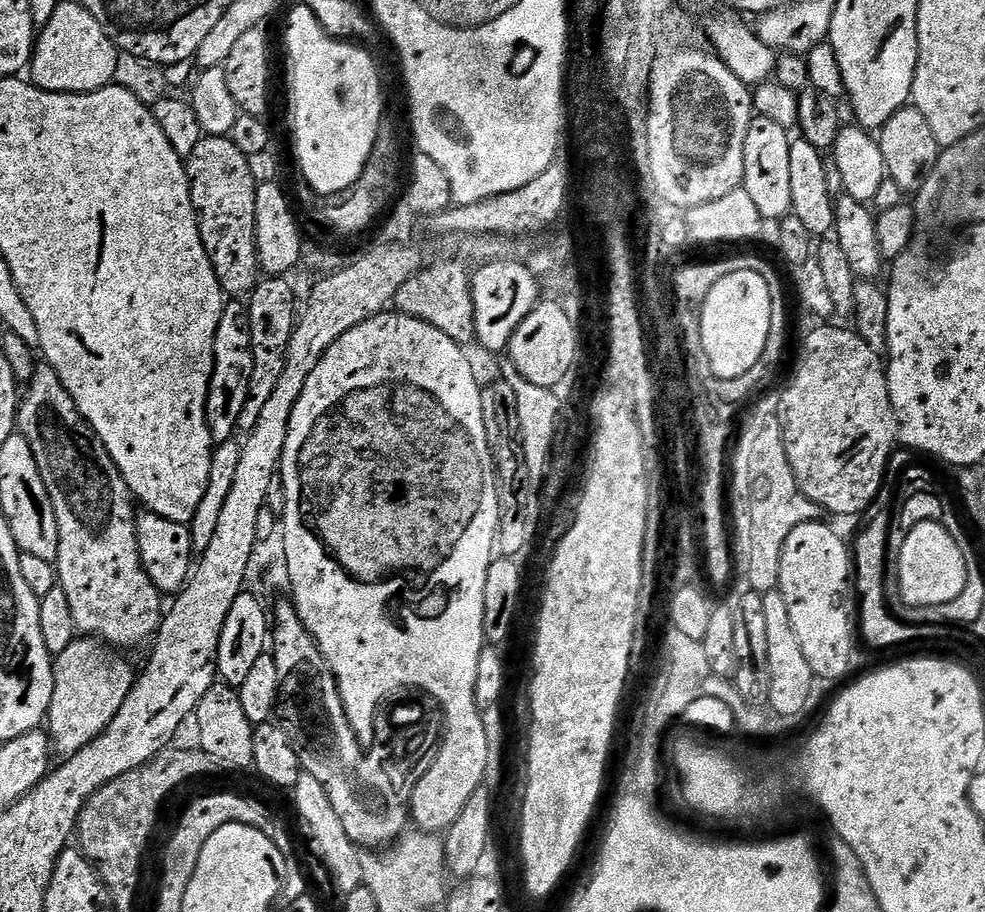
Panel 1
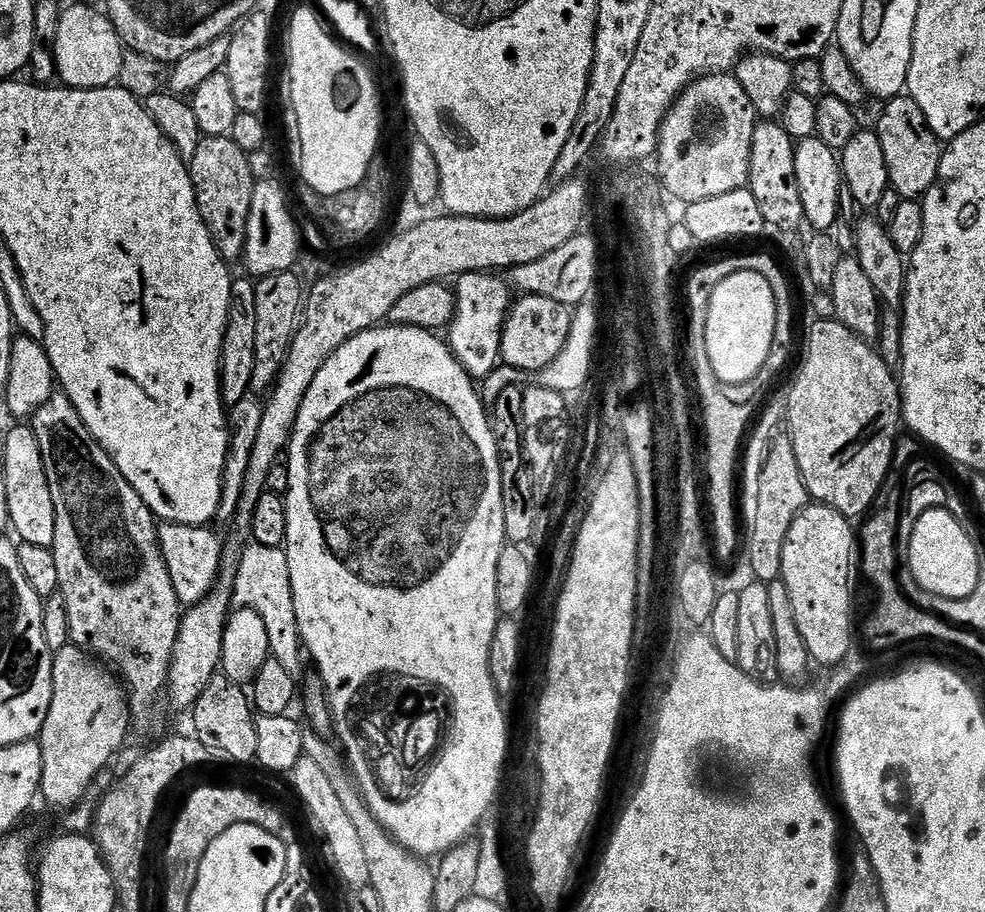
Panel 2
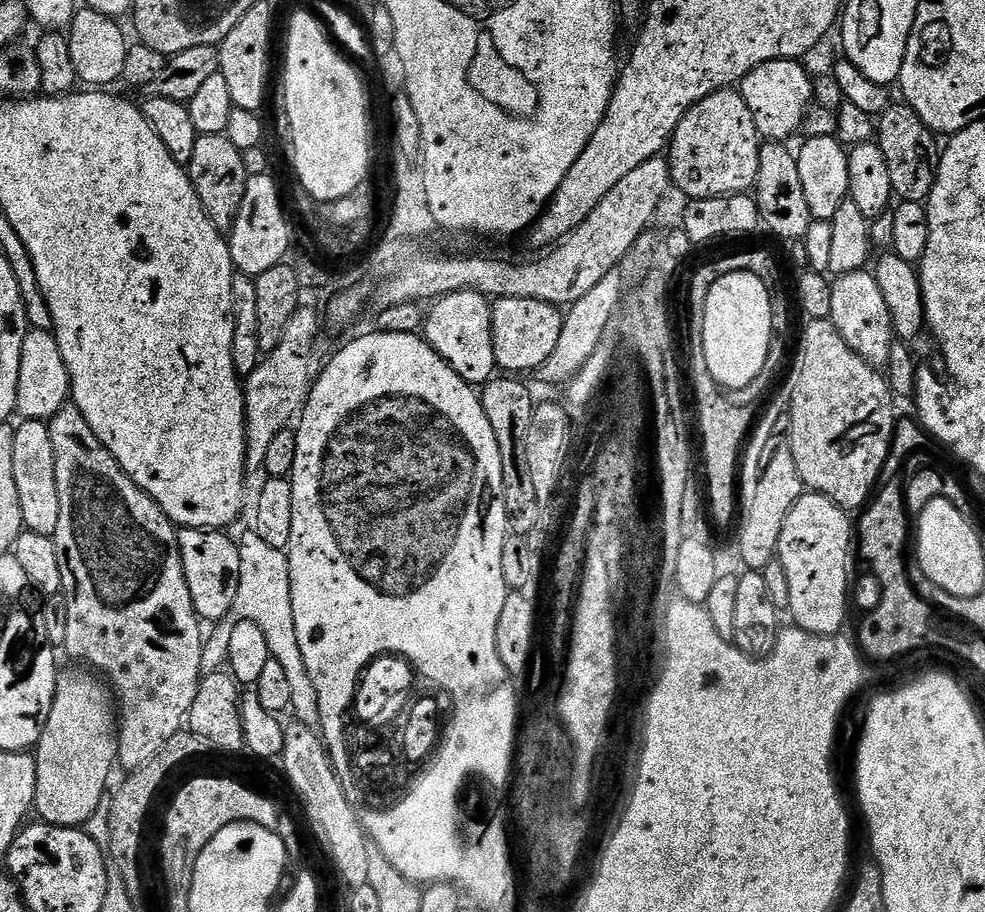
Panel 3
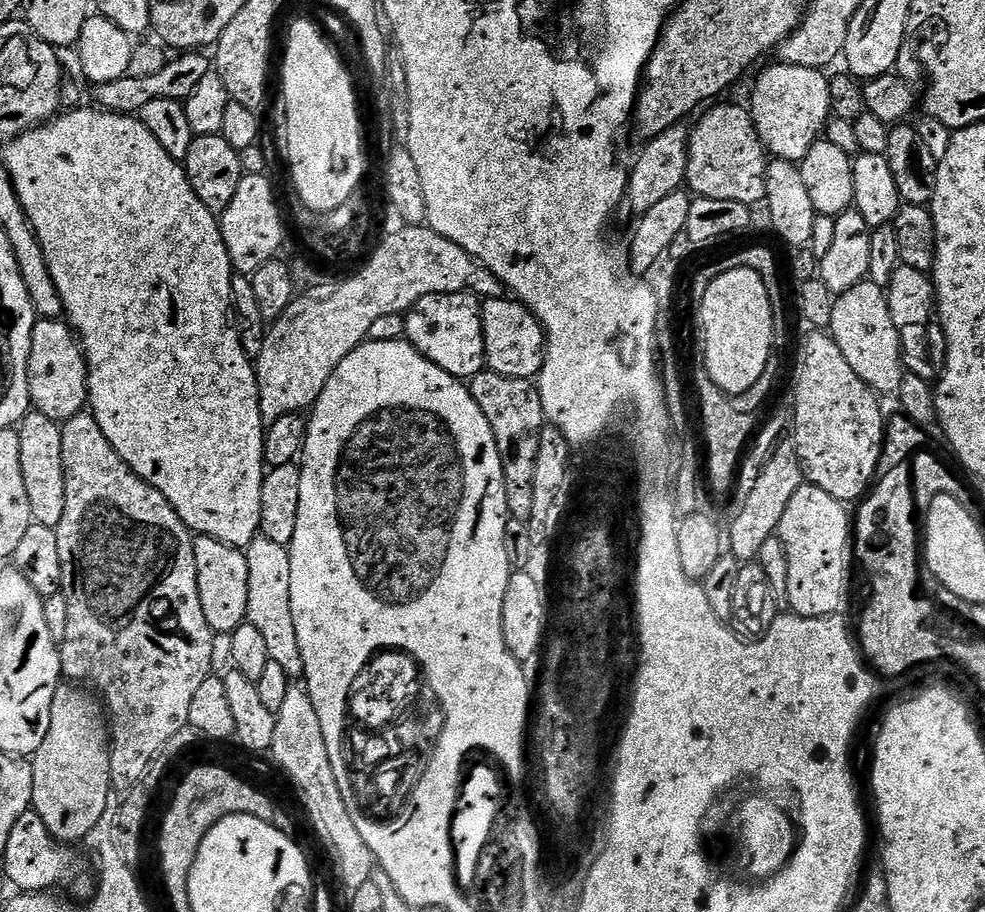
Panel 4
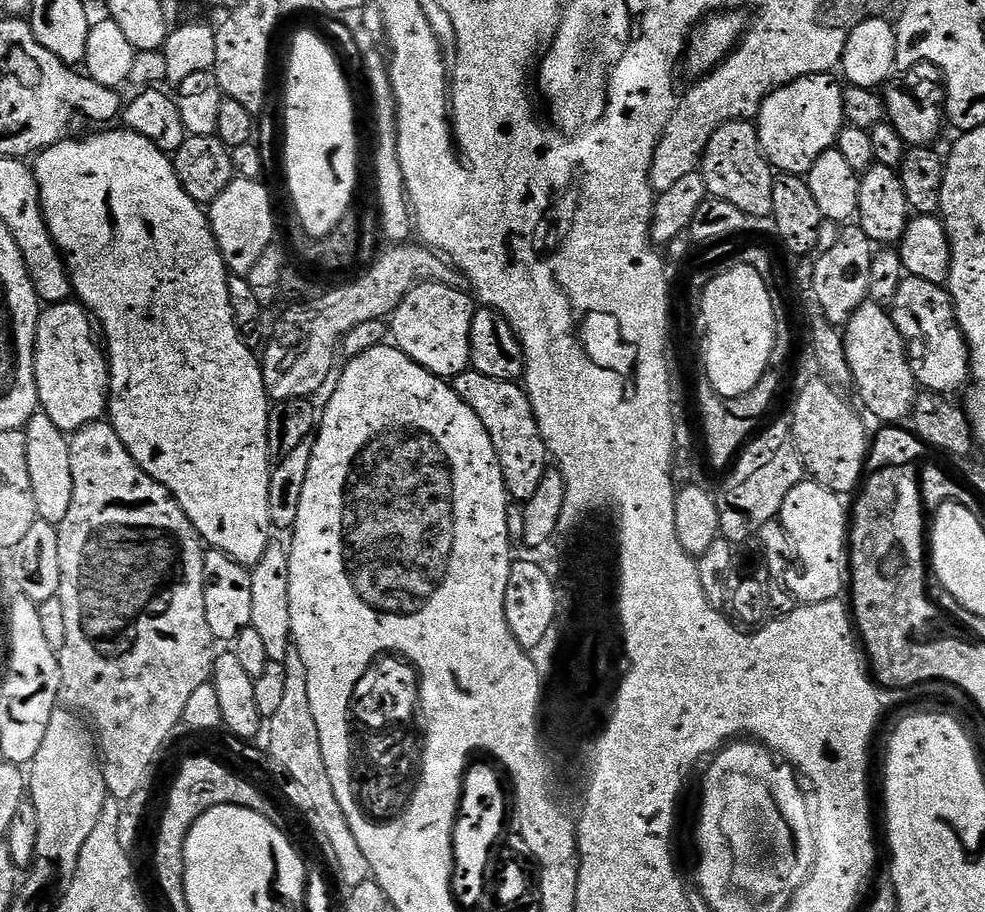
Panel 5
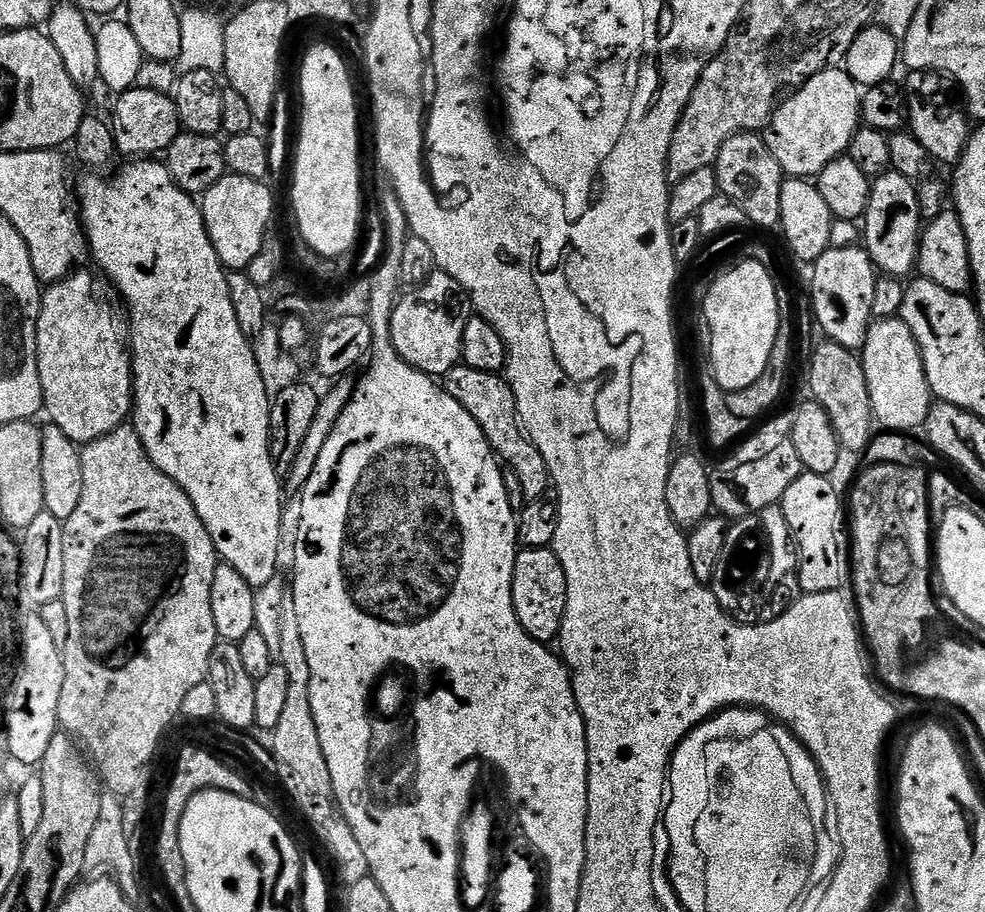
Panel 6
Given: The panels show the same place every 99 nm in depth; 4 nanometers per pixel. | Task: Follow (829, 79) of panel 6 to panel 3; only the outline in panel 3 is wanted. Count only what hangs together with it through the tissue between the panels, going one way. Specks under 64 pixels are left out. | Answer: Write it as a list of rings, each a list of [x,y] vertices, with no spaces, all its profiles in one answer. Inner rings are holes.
[[[771,60],[769,64],[758,66],[750,70],[738,85],[738,91],[746,106],[750,106],[750,114],[754,118],[754,126],[758,134],[768,142],[788,142],[795,132],[799,133],[804,127],[804,115],[808,113],[813,103],[812,94],[813,77],[803,68],[800,60]]]

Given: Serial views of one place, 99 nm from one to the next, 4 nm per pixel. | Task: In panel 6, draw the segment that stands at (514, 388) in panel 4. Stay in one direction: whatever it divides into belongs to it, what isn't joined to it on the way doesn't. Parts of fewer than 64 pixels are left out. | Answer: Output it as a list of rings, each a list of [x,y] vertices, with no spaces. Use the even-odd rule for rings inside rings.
[[[461,362],[442,377],[442,387],[464,407],[466,414],[470,414],[474,422],[478,422],[492,451],[509,471],[518,476],[526,500],[531,502],[545,499],[550,492],[546,458],[542,458],[538,446],[534,446],[534,442],[528,439],[528,434],[520,423],[520,417],[516,415],[516,399],[507,379],[494,372],[474,370],[469,364]]]

